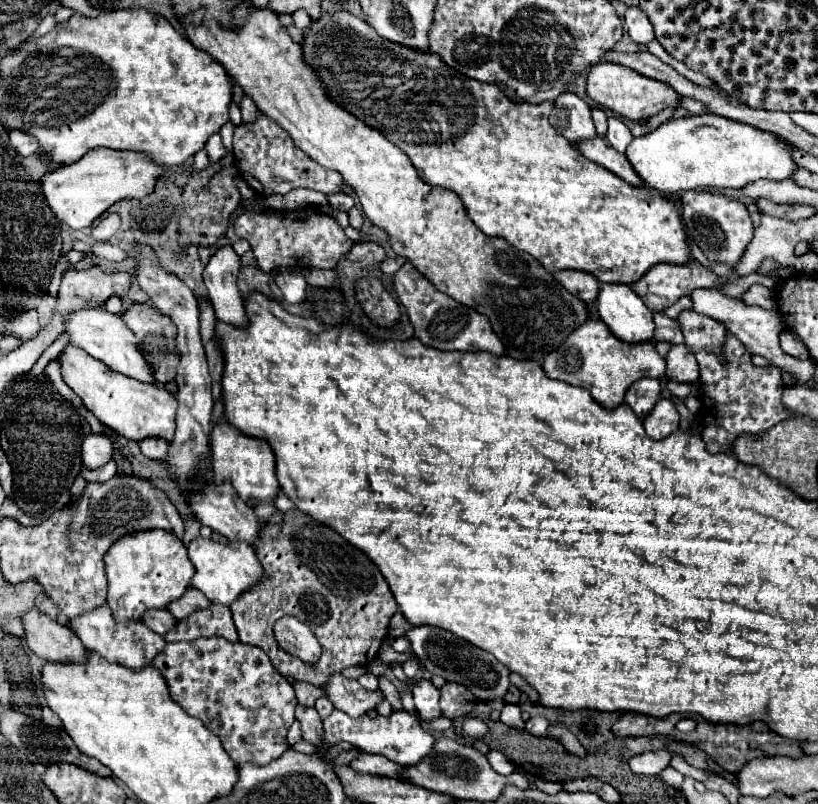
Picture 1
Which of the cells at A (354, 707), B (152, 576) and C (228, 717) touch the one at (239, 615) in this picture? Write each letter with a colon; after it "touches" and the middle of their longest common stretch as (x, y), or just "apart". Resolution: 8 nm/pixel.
A: touches (329, 677)
B: apart
C: touches (266, 653)

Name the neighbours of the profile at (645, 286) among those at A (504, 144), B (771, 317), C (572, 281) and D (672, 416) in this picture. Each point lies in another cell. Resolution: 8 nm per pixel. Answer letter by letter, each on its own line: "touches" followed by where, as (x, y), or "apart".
A: touches (658, 264)
B: touches (702, 288)
C: apart
D: apart

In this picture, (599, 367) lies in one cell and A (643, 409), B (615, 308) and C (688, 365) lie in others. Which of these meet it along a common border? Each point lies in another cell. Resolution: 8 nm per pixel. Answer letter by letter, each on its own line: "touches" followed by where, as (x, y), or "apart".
A: touches (637, 380)
B: touches (620, 338)
C: touches (665, 366)

